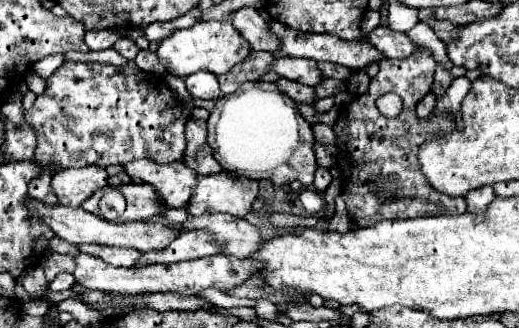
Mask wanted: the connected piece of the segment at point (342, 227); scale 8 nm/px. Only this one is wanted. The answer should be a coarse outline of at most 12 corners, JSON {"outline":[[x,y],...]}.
{"outline":[[336,196],[336,210],[328,230],[348,232],[350,218],[342,196]]}

